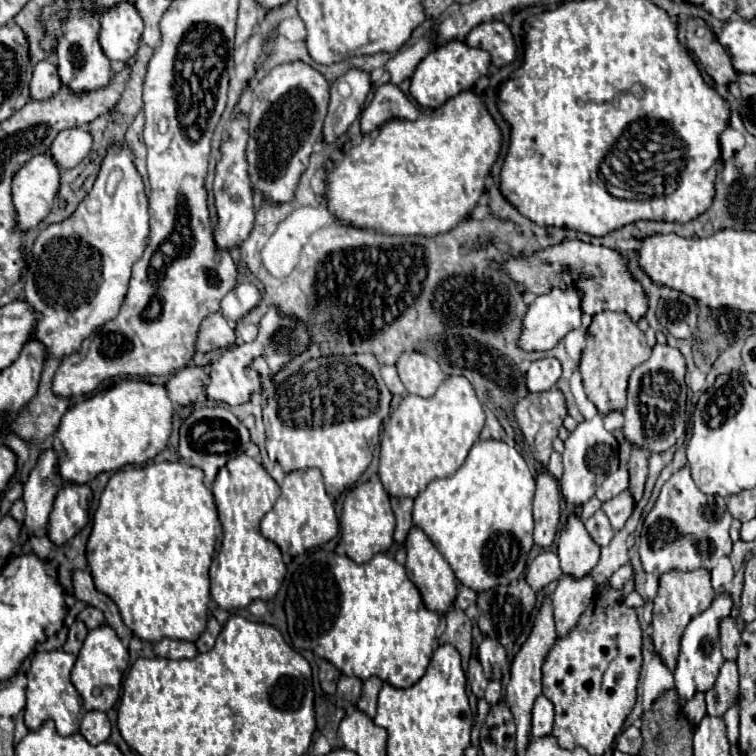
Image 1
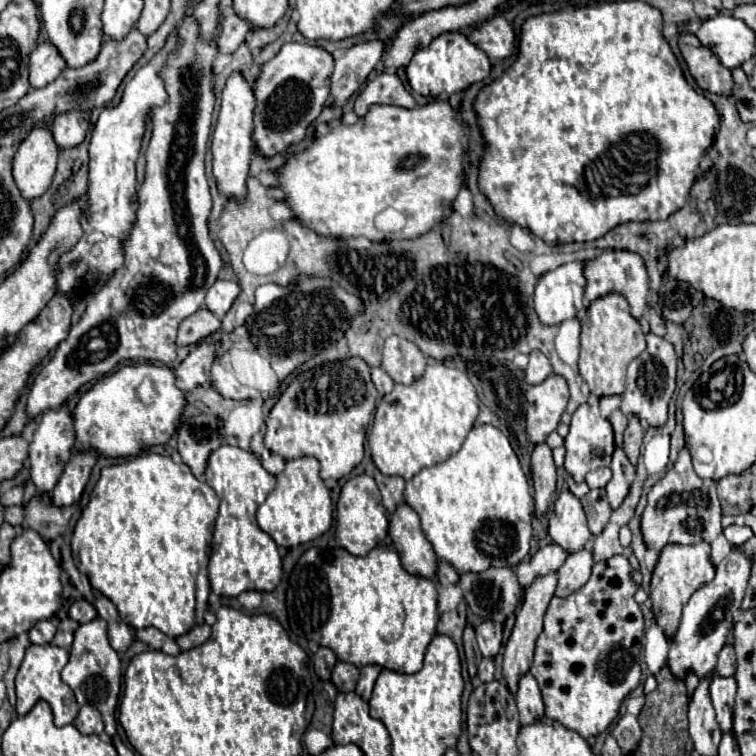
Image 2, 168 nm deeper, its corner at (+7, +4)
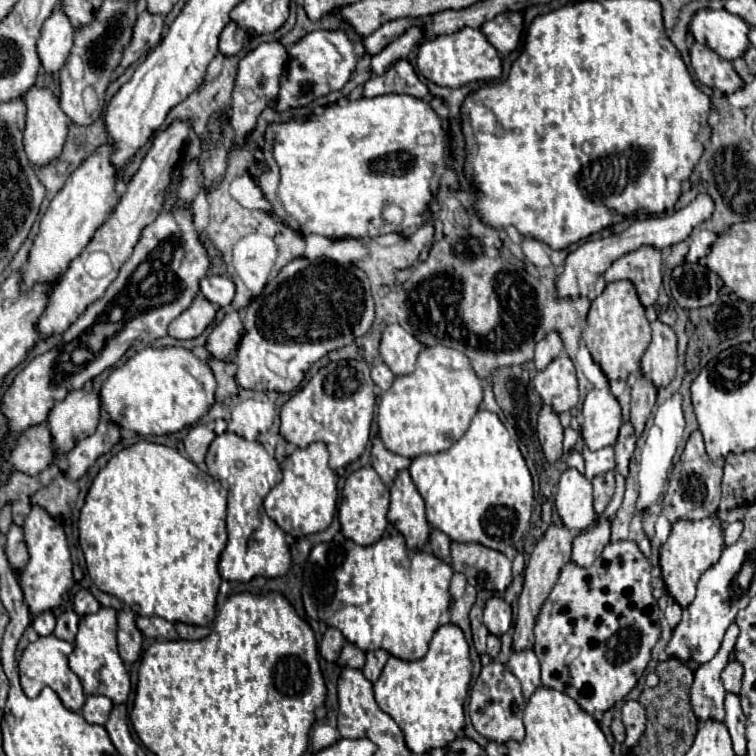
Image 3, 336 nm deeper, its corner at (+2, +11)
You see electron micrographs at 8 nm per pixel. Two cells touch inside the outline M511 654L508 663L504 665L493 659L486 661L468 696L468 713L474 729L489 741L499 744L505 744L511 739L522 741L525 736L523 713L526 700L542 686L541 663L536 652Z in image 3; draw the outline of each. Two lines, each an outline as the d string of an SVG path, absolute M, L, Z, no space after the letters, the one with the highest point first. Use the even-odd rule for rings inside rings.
M534 651L530 654L513 652L511 654L505 665L520 681L523 697L527 700L538 687L542 686L541 663Z
M493 659L486 661L481 673L469 692L468 713L474 729L489 741L505 744L511 739L522 741L525 736L523 713L526 700L523 697L522 687L518 678L510 668Z

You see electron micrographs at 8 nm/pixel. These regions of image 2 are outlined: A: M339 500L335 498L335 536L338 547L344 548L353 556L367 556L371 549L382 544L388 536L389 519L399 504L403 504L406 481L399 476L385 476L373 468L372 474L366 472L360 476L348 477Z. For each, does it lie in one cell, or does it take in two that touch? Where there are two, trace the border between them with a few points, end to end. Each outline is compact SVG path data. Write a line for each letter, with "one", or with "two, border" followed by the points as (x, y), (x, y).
A: two, border (372, 473), (381, 496), (381, 502), (389, 515)

